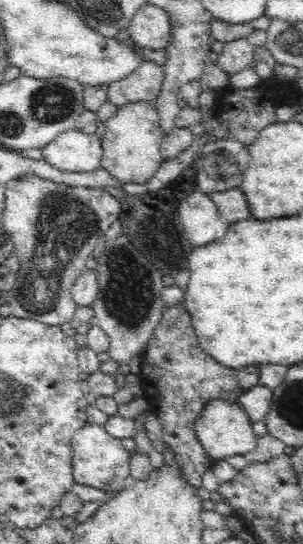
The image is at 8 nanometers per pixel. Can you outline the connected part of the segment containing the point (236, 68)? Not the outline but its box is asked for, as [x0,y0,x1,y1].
[216,38,254,78]

